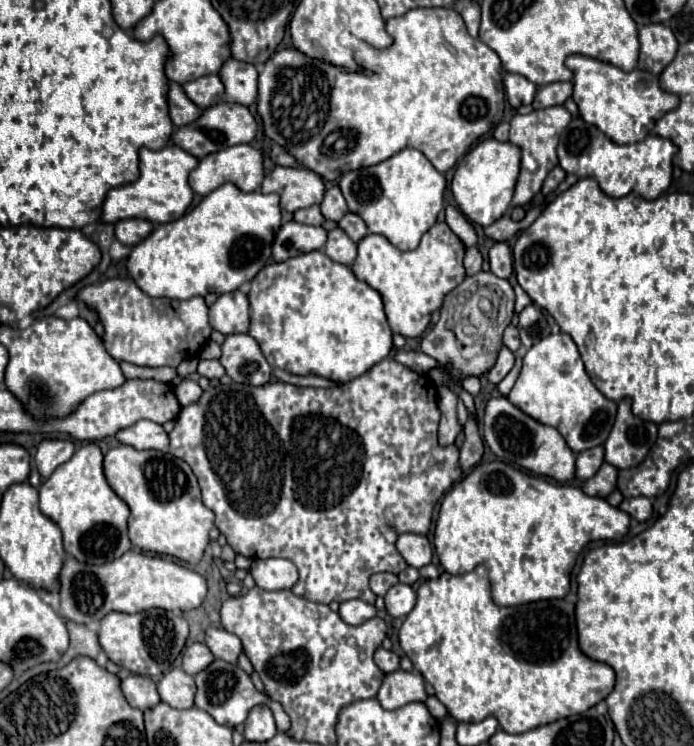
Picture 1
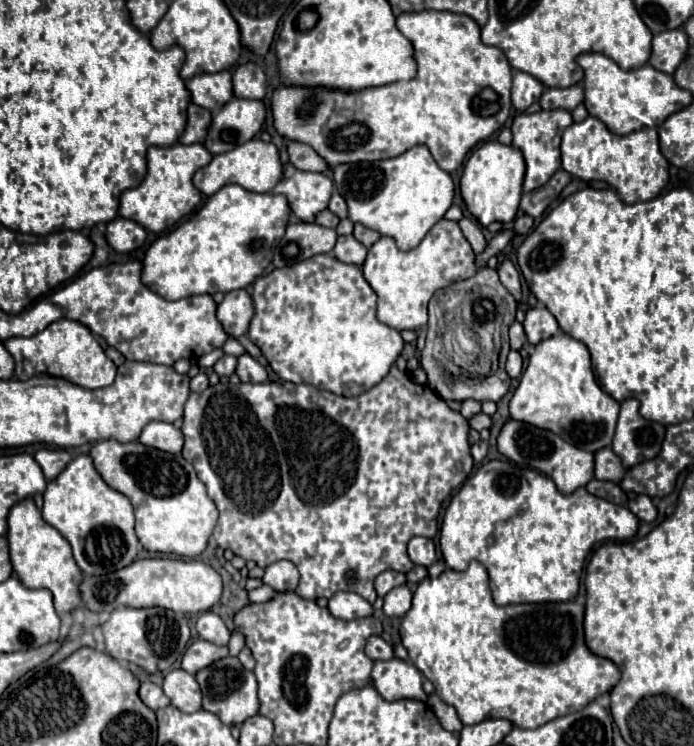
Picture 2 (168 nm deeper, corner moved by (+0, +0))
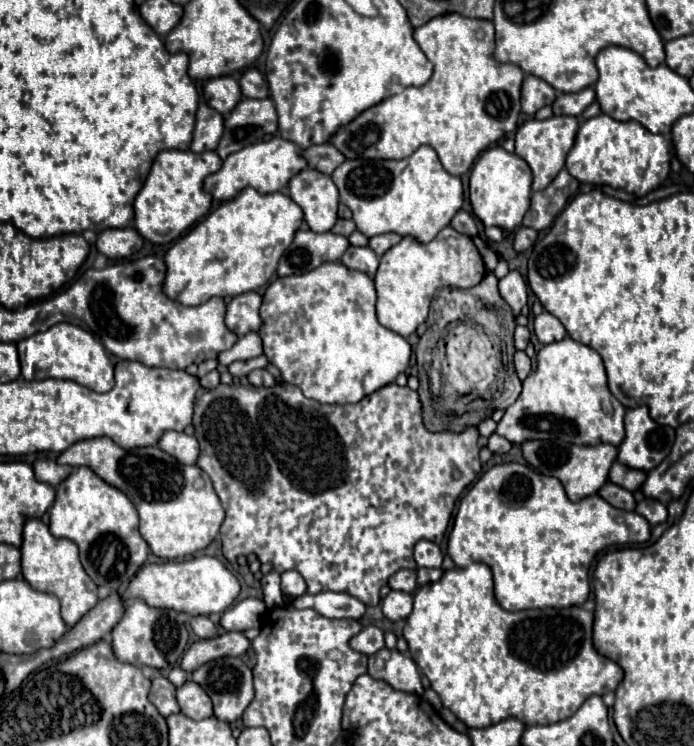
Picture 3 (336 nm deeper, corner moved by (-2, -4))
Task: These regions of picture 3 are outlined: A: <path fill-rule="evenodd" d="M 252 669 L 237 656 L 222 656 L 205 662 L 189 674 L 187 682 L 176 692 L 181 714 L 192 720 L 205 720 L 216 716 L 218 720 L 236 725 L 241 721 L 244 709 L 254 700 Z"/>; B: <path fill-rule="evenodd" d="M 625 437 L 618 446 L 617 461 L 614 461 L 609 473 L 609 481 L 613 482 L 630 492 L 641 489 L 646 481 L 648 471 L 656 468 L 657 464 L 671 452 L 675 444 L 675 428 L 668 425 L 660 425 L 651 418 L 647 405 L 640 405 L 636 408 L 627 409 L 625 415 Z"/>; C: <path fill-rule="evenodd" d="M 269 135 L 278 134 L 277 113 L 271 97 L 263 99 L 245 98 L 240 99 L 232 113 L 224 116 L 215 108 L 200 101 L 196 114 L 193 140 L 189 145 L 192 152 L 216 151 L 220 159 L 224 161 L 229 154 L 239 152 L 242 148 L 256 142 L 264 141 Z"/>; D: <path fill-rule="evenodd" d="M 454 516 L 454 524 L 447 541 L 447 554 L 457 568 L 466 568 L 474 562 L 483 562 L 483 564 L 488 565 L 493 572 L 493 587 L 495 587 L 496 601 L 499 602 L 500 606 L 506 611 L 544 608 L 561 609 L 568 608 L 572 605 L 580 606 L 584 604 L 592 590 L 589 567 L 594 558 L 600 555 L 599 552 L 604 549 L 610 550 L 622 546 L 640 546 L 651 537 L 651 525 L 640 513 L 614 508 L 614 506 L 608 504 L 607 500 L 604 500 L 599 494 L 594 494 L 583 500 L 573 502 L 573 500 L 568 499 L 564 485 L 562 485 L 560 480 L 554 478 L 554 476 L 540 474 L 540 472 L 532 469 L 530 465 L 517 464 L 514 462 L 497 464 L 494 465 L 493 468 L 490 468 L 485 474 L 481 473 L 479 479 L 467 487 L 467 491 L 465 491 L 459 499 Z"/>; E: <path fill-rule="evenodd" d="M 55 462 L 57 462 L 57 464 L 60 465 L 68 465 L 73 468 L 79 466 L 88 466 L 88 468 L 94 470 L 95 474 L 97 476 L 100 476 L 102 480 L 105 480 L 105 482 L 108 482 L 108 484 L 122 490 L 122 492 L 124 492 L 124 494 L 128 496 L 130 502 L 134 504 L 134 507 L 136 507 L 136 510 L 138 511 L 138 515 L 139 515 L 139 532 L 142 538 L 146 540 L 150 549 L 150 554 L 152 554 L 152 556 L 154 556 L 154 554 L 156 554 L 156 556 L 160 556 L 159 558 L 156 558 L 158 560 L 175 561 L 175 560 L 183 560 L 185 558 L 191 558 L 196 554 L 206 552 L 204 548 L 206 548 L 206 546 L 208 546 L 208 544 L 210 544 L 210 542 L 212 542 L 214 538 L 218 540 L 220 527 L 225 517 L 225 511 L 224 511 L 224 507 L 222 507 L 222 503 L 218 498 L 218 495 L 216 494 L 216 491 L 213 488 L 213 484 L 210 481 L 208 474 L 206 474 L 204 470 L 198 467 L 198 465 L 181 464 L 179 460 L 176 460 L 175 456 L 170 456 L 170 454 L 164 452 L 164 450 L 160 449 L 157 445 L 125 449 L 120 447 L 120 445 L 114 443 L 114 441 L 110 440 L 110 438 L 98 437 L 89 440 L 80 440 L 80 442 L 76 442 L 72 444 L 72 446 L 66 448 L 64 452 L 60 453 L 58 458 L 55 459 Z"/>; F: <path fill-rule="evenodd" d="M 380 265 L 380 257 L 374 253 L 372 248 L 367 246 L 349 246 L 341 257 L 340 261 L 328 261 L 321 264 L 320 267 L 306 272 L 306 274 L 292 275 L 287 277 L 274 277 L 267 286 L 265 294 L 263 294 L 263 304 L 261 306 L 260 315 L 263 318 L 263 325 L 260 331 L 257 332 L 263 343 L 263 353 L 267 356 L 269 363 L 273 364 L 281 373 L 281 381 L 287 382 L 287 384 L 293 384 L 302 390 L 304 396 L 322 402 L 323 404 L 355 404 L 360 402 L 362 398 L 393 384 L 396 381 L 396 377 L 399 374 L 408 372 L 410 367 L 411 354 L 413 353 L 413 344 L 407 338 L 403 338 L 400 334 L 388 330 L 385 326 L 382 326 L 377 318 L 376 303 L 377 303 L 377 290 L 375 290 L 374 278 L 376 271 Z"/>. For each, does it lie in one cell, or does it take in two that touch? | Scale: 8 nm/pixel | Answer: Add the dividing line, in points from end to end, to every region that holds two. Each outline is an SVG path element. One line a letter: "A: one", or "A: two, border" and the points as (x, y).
A: two, border (189, 678), (193, 679), (211, 700), (213, 715)
B: two, border (616, 461), (631, 467), (646, 473)
C: two, border (225, 116), (223, 132), (217, 143), (216, 150)
D: one
E: one
F: two, border (338, 261), (352, 269), (363, 271), (373, 279)

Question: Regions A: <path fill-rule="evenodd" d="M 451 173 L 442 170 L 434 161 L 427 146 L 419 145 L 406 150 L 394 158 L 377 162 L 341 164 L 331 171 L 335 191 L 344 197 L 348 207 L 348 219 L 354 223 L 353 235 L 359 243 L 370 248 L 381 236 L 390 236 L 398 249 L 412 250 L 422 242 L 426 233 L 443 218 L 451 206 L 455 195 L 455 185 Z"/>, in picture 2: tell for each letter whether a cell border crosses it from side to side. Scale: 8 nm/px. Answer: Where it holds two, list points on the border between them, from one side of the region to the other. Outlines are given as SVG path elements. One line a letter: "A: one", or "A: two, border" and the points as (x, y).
A: two, border (354, 223), (359, 222), (381, 235)

